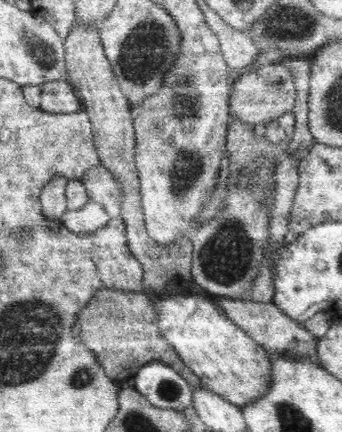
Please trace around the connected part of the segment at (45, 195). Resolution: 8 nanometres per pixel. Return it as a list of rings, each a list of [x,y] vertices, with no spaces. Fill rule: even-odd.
[[[59,174],[42,189],[40,195],[41,212],[45,216],[44,220],[50,224],[60,221],[63,213],[67,210],[65,191],[69,180],[69,177]]]

